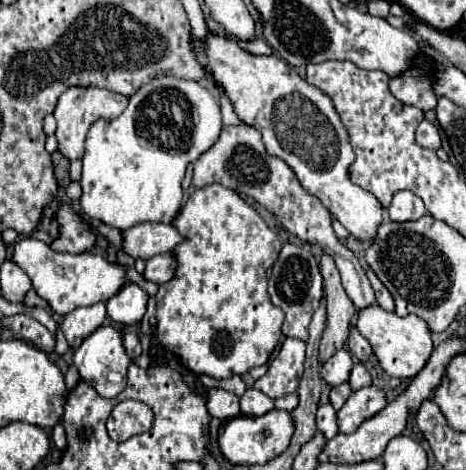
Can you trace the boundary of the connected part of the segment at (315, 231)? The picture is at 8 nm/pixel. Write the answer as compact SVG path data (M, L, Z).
M247 124L225 126L221 130L219 140L197 158L195 172L193 172L193 186L195 188L203 188L203 186L213 184L213 182L223 184L239 194L245 194L245 196L257 200L269 212L273 212L275 218L291 234L295 234L301 242L311 242L315 246L321 246L325 250L325 254L329 254L335 260L335 264L341 272L343 288L345 288L347 296L353 300L357 310L375 304L375 294L373 294L373 288L363 272L363 266L359 264L355 254L349 248L345 248L345 244L335 236L335 232L331 228L329 210L321 204L321 200L317 196L309 196L303 190L295 172L283 160L267 154L267 150L261 142L259 130L255 130Z

